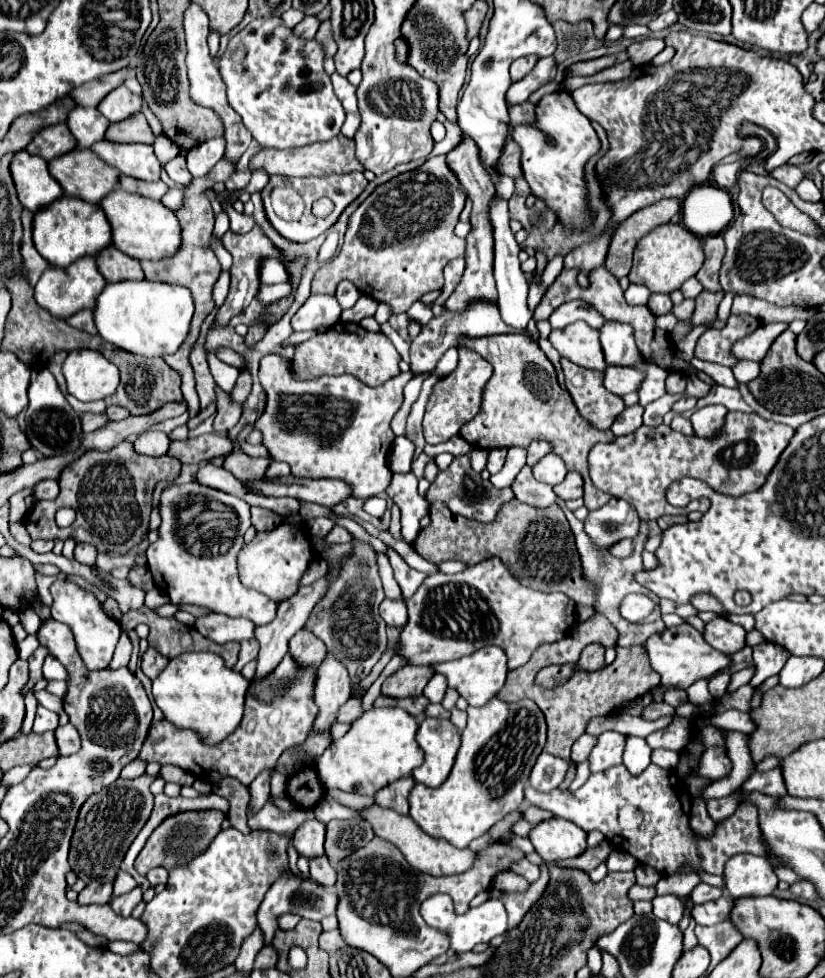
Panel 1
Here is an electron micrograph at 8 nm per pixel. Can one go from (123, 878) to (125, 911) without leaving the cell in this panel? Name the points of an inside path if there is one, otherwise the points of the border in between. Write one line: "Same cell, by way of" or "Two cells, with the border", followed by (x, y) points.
Two cells, with the border (113, 896), (125, 895), (126, 893), (132, 891), (132, 889), (135, 889), (137, 886)

